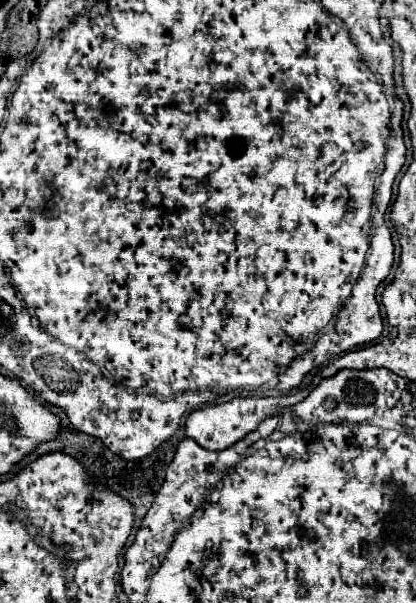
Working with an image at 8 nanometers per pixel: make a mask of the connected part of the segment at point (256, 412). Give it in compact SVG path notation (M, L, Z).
M235 397L229 403L221 403L221 405L209 407L209 411L207 411L207 407L193 411L187 417L187 421L185 421L185 433L187 433L187 437L195 439L203 449L223 451L223 449L231 447L233 443L237 443L239 439L243 439L249 431L257 429L257 425L263 419L267 419L269 415L273 415L271 399L267 399L267 397L245 397L245 399L243 397Z

